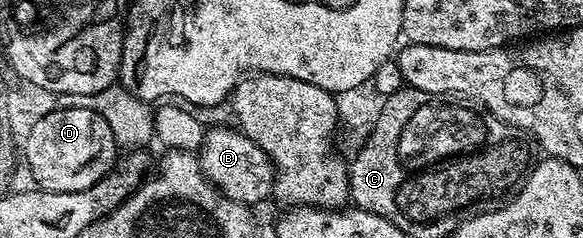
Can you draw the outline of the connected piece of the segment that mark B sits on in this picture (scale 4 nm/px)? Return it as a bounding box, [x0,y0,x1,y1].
[199,127,275,207]

